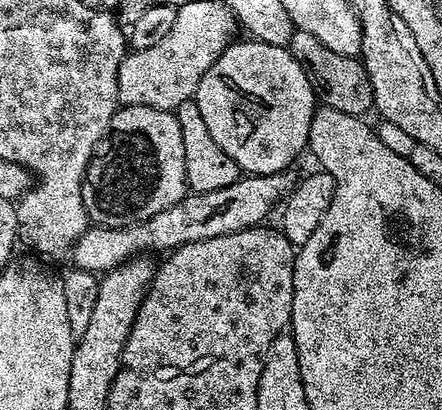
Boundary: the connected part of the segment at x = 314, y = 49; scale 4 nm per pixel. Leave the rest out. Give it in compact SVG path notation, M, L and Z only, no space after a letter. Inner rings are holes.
M293 30L291 34L292 40L287 40L286 46L291 51L294 61L302 65L317 100L323 106L338 109L342 113L367 116L367 111L373 110L372 86L363 62L351 55L342 55L326 49L316 37L310 37L310 33L305 31Z

